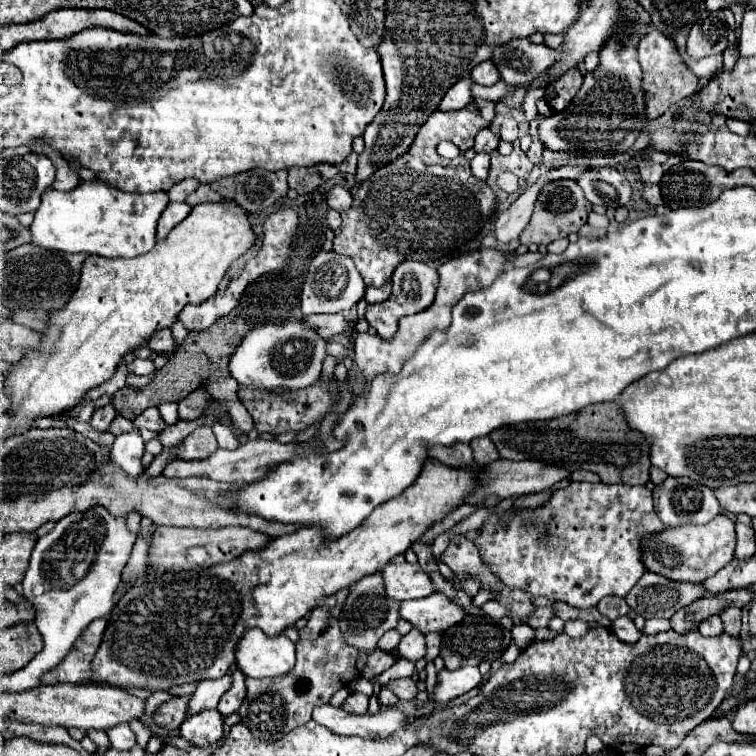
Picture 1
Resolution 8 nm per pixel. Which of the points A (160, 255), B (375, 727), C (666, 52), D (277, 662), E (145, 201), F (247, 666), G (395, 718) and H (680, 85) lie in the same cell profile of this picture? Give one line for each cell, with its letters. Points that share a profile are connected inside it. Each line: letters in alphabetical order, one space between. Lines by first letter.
A
B G
C H
D F
E

